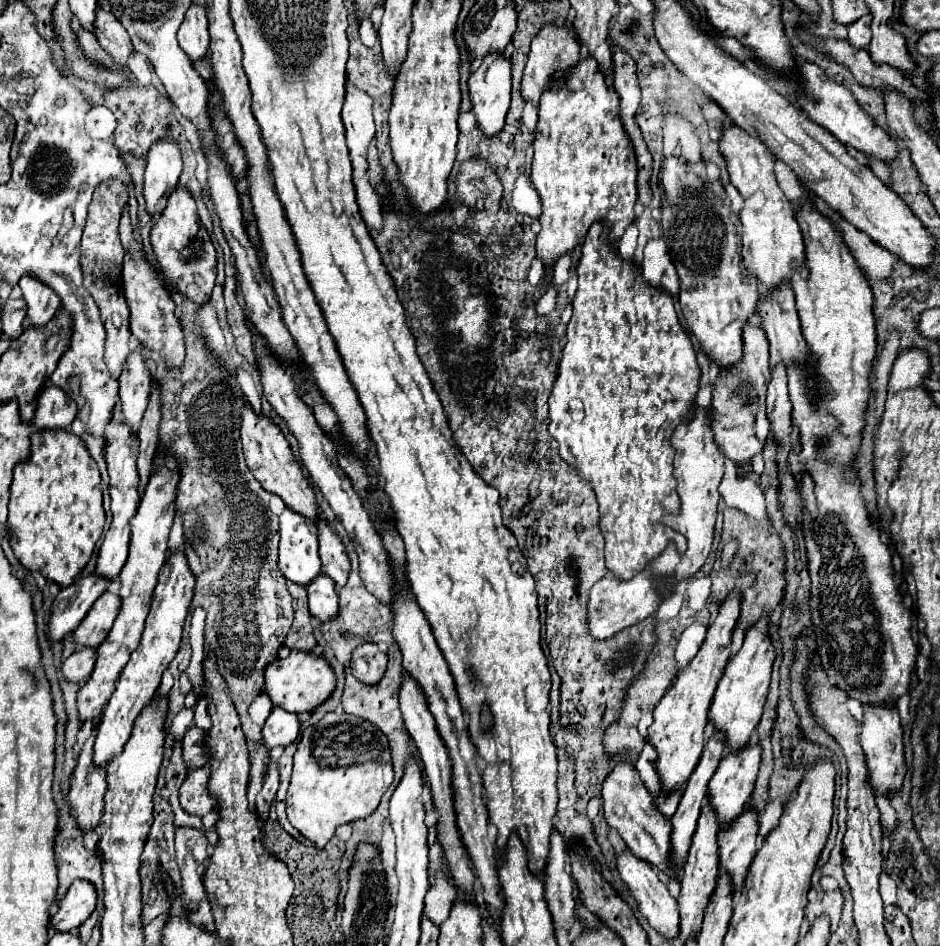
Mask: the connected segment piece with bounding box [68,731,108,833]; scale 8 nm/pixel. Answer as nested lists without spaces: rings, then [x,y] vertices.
[[[96,731],[84,743],[84,749],[78,757],[78,765],[70,783],[68,803],[70,815],[76,819],[80,831],[94,831],[96,823],[100,821],[102,807],[104,807],[104,793],[106,785],[106,771],[104,767],[92,765],[92,745],[94,745]]]

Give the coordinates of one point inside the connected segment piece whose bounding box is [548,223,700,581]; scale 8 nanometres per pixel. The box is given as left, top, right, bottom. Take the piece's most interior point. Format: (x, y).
(628, 375)

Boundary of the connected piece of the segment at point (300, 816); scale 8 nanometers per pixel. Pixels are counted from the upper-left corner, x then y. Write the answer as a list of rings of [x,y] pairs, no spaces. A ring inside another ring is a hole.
[[[326,713],[316,725],[304,729],[298,749],[294,753],[294,771],[286,795],[286,813],[294,829],[298,829],[306,839],[314,841],[316,847],[324,847],[334,835],[338,825],[350,823],[354,819],[368,817],[380,803],[382,795],[394,781],[392,761],[388,741],[378,727],[370,721],[346,713]]]

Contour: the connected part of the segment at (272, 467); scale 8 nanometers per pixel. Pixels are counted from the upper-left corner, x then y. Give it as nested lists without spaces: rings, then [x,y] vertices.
[[[244,403],[242,411],[240,411],[240,419],[242,419],[240,439],[242,439],[242,447],[244,447],[246,465],[252,471],[252,475],[260,481],[260,485],[266,491],[280,495],[288,507],[292,507],[296,513],[304,515],[308,521],[314,521],[318,515],[314,493],[310,489],[310,483],[302,475],[302,469],[296,463],[296,459],[290,451],[290,445],[284,439],[280,427],[276,423],[272,423],[272,419],[268,419],[264,413],[252,411],[250,403]]]

